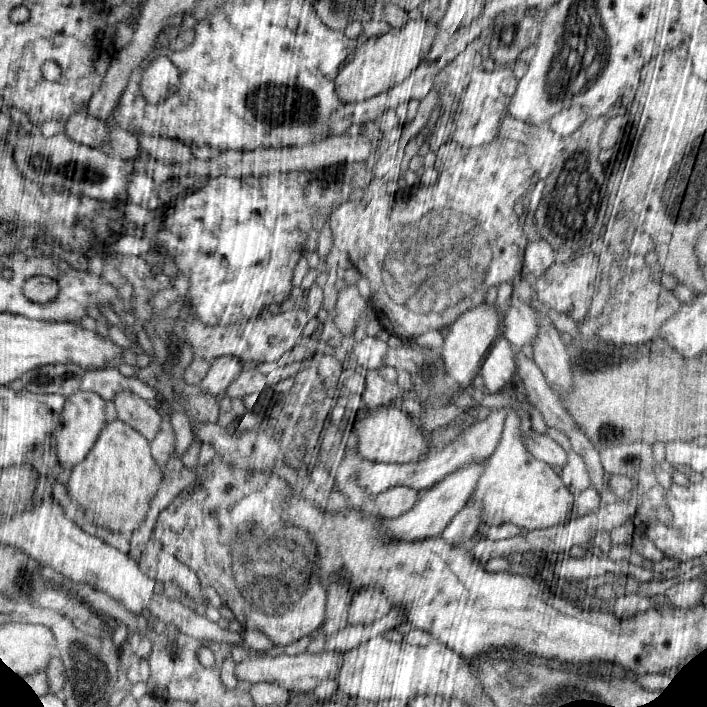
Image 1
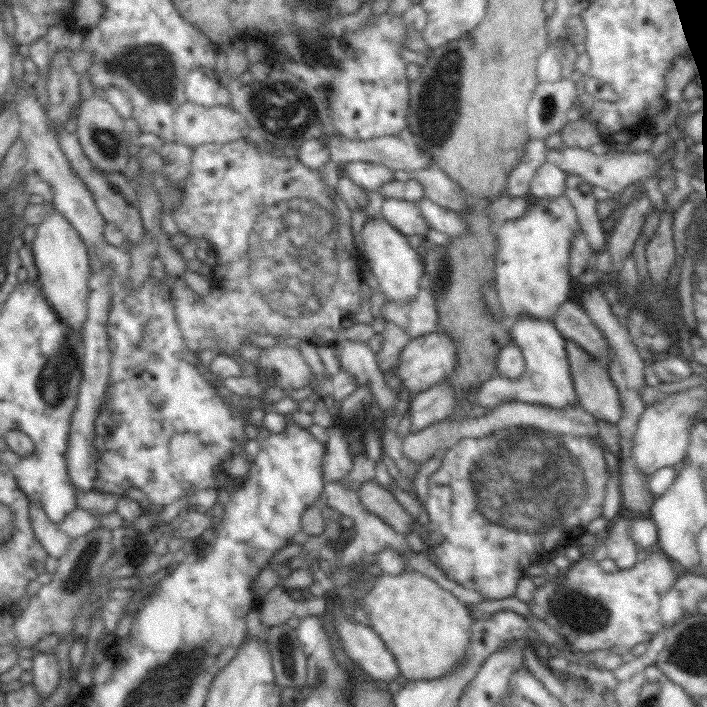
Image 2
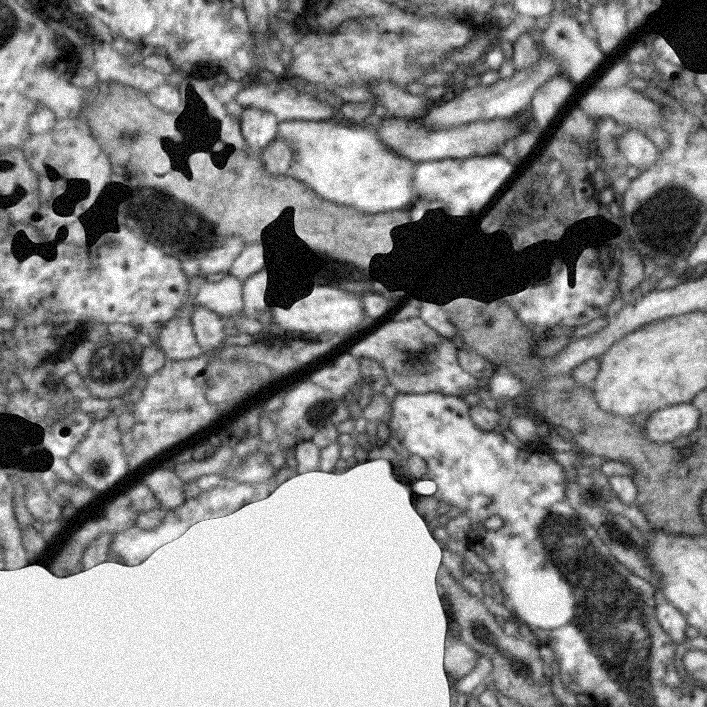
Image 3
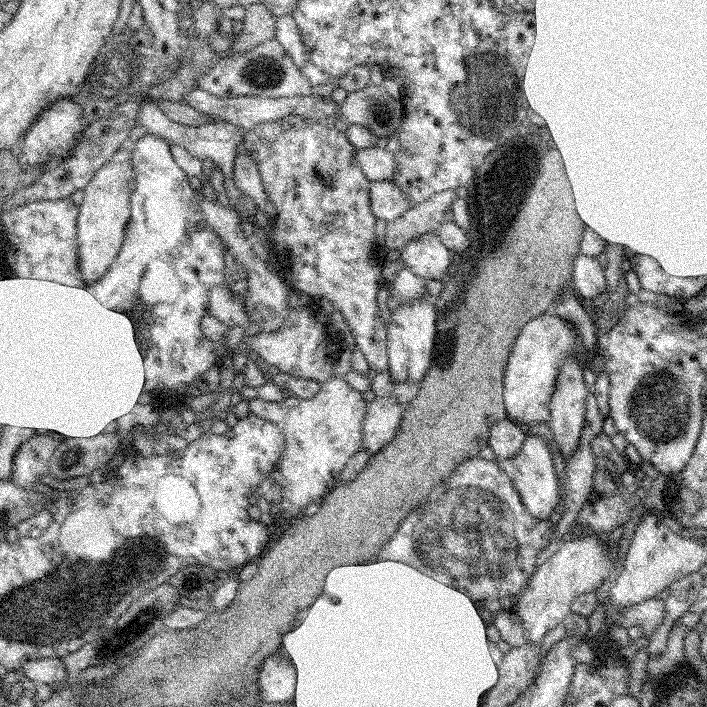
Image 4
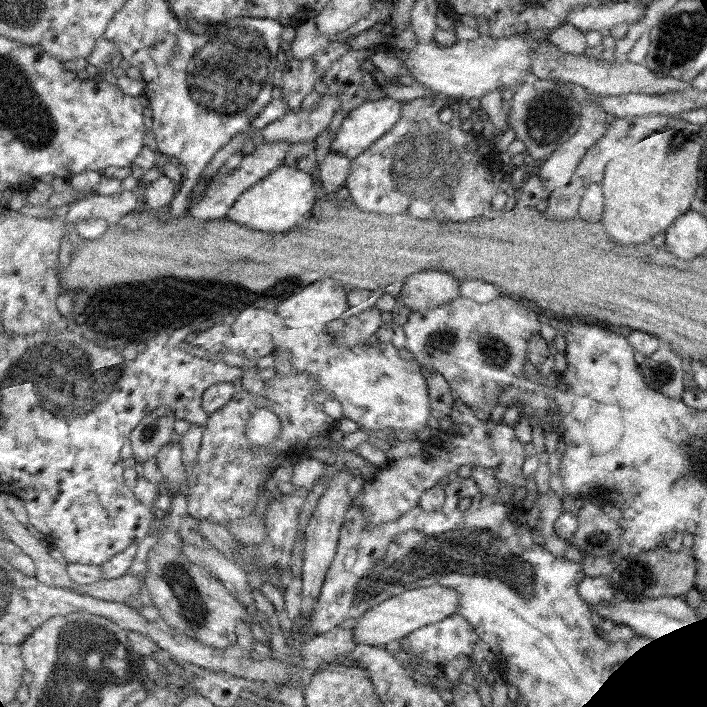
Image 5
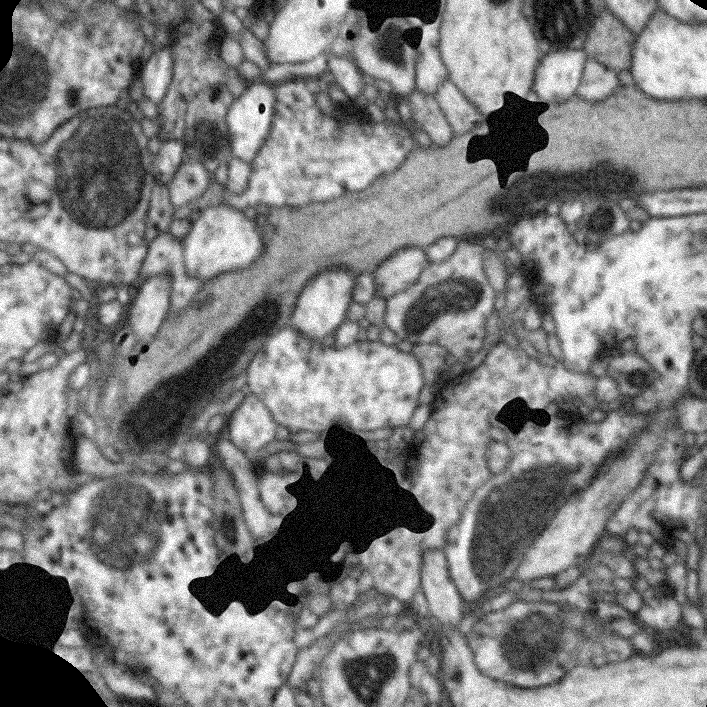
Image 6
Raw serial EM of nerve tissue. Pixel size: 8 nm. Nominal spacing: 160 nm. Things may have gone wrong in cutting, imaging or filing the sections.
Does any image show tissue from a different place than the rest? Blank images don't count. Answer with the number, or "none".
none

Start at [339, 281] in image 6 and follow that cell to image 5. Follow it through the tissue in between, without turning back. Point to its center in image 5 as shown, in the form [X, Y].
[319, 303]

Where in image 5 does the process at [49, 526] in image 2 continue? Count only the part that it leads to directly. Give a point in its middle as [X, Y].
[652, 573]

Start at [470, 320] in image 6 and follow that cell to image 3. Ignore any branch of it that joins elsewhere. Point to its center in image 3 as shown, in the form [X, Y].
[417, 360]

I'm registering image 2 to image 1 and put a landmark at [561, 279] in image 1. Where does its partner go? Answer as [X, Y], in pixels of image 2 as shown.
[357, 112]

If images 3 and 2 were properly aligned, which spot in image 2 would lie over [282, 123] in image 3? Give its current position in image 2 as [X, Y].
[558, 210]

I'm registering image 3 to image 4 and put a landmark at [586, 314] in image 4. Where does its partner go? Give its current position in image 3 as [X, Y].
[302, 124]

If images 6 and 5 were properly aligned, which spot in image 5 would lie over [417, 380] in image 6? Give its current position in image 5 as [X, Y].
[417, 406]

